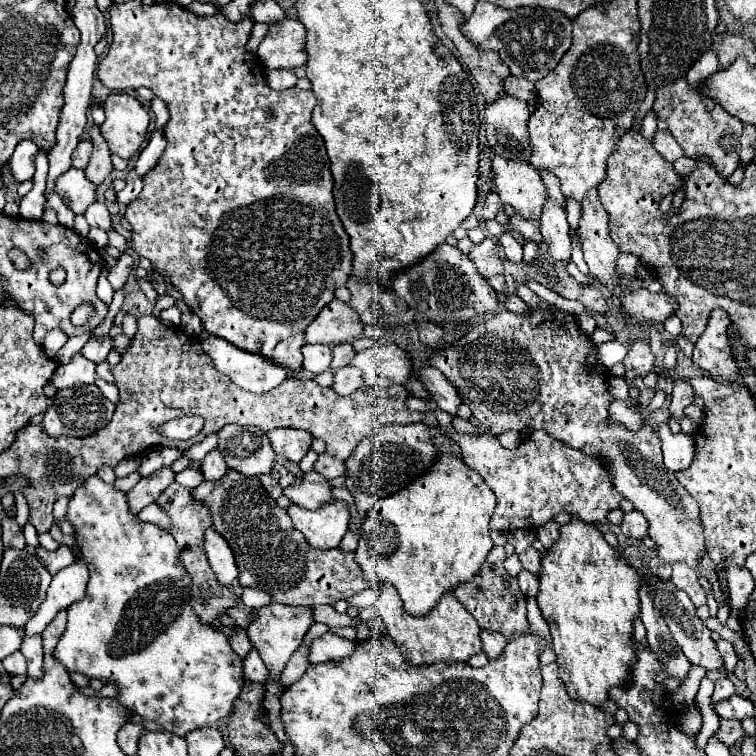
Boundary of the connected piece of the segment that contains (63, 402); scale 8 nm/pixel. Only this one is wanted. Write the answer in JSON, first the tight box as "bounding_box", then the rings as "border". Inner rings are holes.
{"bounding_box":[41,385,115,437],"border":[[[81,385],[77,389],[63,389],[57,391],[55,397],[51,399],[49,409],[43,415],[41,427],[49,437],[85,437],[89,433],[95,433],[99,429],[103,429],[111,417],[113,417],[115,405],[99,391],[97,385]]]}

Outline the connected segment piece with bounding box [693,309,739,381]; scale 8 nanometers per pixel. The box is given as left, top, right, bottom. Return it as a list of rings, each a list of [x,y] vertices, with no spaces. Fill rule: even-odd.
[[[715,309],[709,317],[707,329],[695,343],[693,363],[701,369],[707,369],[711,375],[719,375],[725,377],[727,381],[735,381],[739,369],[729,349],[727,327],[729,327],[727,313],[723,309]]]

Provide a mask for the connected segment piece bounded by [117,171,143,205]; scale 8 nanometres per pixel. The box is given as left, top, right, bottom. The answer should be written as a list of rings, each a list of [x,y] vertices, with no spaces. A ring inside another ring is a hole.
[[[129,171],[129,173],[127,173],[127,185],[125,185],[123,191],[117,193],[117,201],[119,201],[121,205],[127,205],[127,203],[133,201],[135,197],[139,197],[141,189],[143,189],[141,177],[139,177],[135,171]]]

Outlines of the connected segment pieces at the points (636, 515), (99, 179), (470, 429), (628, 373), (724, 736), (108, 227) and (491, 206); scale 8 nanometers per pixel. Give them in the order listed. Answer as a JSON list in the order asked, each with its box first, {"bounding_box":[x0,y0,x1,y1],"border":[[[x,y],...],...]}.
[{"bounding_box":[621,511,649,541],"border":[[[631,511],[631,513],[625,513],[623,523],[621,523],[621,529],[623,529],[623,533],[625,533],[627,537],[637,539],[637,541],[643,541],[643,539],[647,537],[649,523],[647,523],[647,519],[643,517],[643,513]]]},{"bounding_box":[85,125,113,185],"border":[[[93,125],[89,129],[89,137],[93,141],[93,153],[91,153],[91,159],[89,159],[89,165],[85,169],[85,175],[89,175],[89,179],[95,183],[95,185],[101,185],[105,181],[105,177],[113,171],[113,165],[111,165],[111,153],[109,153],[109,145],[107,141],[101,137],[101,127],[99,125]]]},{"bounding_box":[453,417,481,435],"border":[[[461,417],[453,419],[453,427],[455,427],[455,431],[457,431],[457,433],[467,433],[467,435],[481,435],[477,425],[473,425],[471,421],[467,421],[467,419],[461,419]]]},{"bounding_box":[623,339,655,381],"border":[[[637,339],[629,345],[629,351],[623,359],[623,367],[625,367],[625,379],[633,381],[635,377],[643,377],[649,371],[653,371],[655,365],[655,355],[649,347],[647,341]]]},{"bounding_box":[713,719,743,747],"border":[[[719,719],[719,729],[713,733],[713,737],[725,743],[727,747],[733,747],[741,739],[741,735],[743,735],[741,723],[731,721],[731,719]]]},{"bounding_box":[85,201,115,233],"border":[[[95,201],[93,205],[89,205],[89,209],[85,211],[85,219],[87,219],[89,227],[99,227],[99,229],[103,229],[107,233],[115,229],[111,213],[107,211],[107,207],[101,201]]]},{"bounding_box":[483,191,503,219],"border":[[[491,191],[491,193],[487,195],[487,199],[485,199],[483,217],[485,217],[485,219],[495,219],[495,215],[497,215],[499,211],[503,211],[503,205],[501,205],[501,201],[499,201],[497,193],[495,193],[495,191]]]}]

